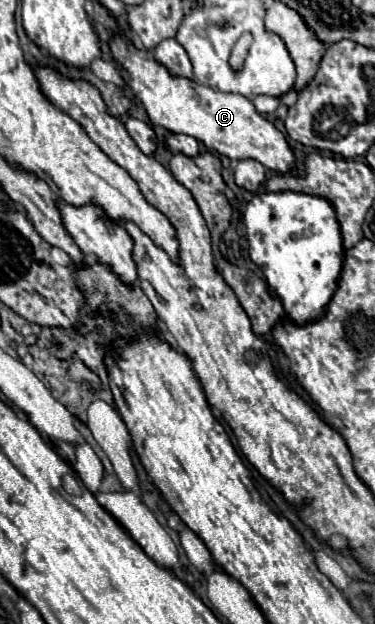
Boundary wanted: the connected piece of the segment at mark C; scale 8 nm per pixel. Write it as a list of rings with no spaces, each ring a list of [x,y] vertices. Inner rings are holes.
[[[123,34],[111,42],[111,52],[117,64],[129,72],[127,88],[135,92],[137,102],[147,110],[153,124],[159,124],[175,134],[189,134],[203,142],[209,150],[215,150],[231,160],[251,158],[277,174],[287,174],[295,168],[295,154],[287,144],[285,134],[279,132],[265,116],[261,116],[249,98],[215,92],[199,82],[171,76],[167,68],[149,58],[145,50],[133,46]]]

